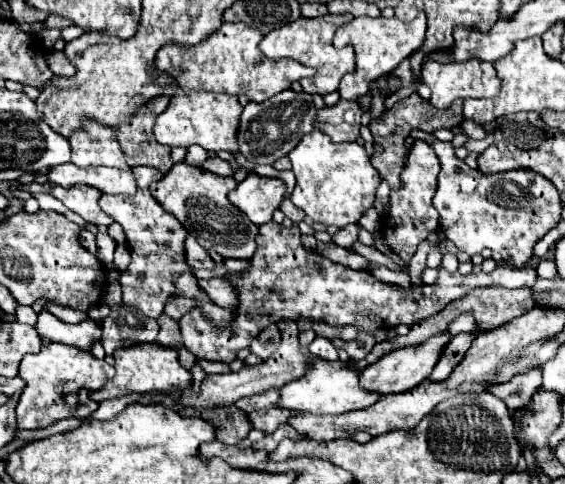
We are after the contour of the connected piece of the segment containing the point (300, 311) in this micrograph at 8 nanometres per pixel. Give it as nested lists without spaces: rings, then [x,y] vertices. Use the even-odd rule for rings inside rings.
[[[271,221],[259,227],[257,235],[257,251],[249,261],[249,267],[237,275],[227,275],[231,285],[237,291],[237,307],[233,309],[231,325],[213,325],[201,309],[193,309],[181,317],[179,327],[183,335],[183,345],[197,355],[199,359],[231,363],[241,349],[247,349],[251,342],[269,323],[277,323],[283,319],[297,321],[299,317],[307,317],[311,321],[325,321],[329,325],[357,325],[363,331],[379,329],[379,327],[395,327],[395,325],[413,325],[415,321],[427,319],[439,313],[447,303],[465,297],[475,287],[499,285],[505,289],[533,287],[537,273],[533,269],[511,269],[497,267],[491,273],[471,273],[467,277],[455,273],[447,273],[439,267],[439,277],[433,285],[425,285],[423,289],[405,291],[403,295],[393,291],[389,285],[377,281],[369,271],[355,271],[333,263],[331,259],[305,251],[301,245],[299,227],[291,229]]]

